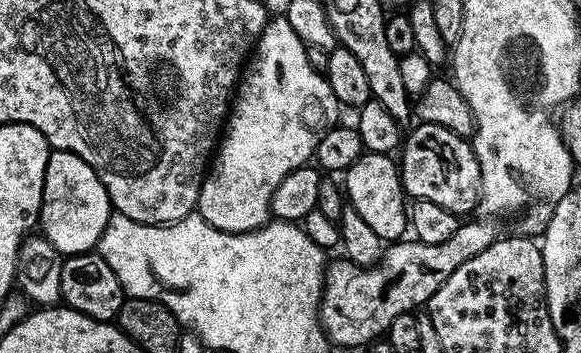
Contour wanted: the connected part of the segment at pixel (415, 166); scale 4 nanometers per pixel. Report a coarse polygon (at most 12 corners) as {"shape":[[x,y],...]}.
{"shape":[[419,122],[397,156],[404,193],[460,218],[479,202],[474,147]]}

